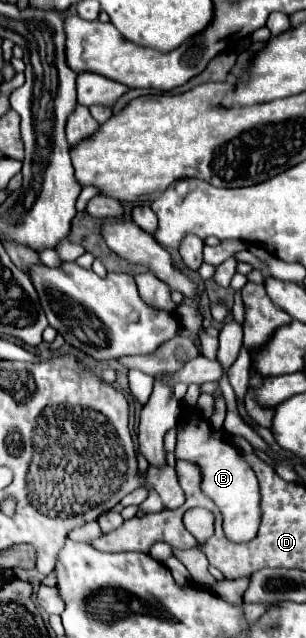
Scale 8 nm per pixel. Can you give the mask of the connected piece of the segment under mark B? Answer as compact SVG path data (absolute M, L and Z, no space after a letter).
M189 410L183 416L183 422L177 424L177 444L175 458L187 460L199 466L201 470L201 492L209 496L223 514L223 530L226 537L235 542L249 542L259 528L261 522L261 496L255 472L243 460L243 454L235 444L227 442L227 438L215 438L213 428L205 418L197 414L197 410Z

